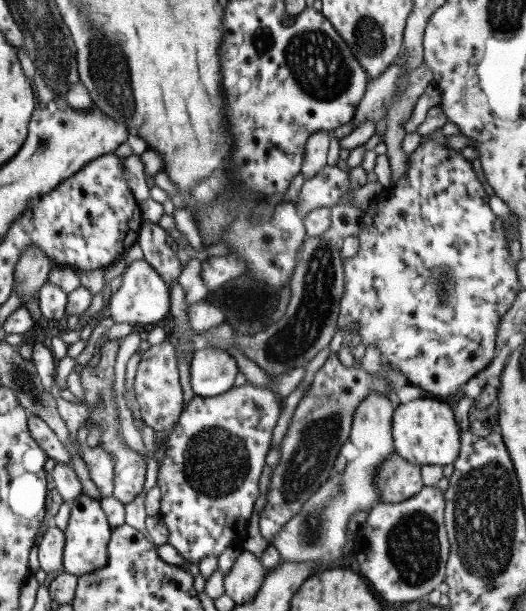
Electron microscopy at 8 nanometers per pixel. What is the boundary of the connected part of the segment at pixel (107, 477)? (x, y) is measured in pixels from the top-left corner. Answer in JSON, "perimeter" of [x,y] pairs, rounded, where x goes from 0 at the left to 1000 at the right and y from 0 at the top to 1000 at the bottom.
{"perimeter":[[[154,730],[152,750],[165,766],[173,787],[184,795],[194,813],[211,812],[217,782],[213,748],[188,730]]]}

